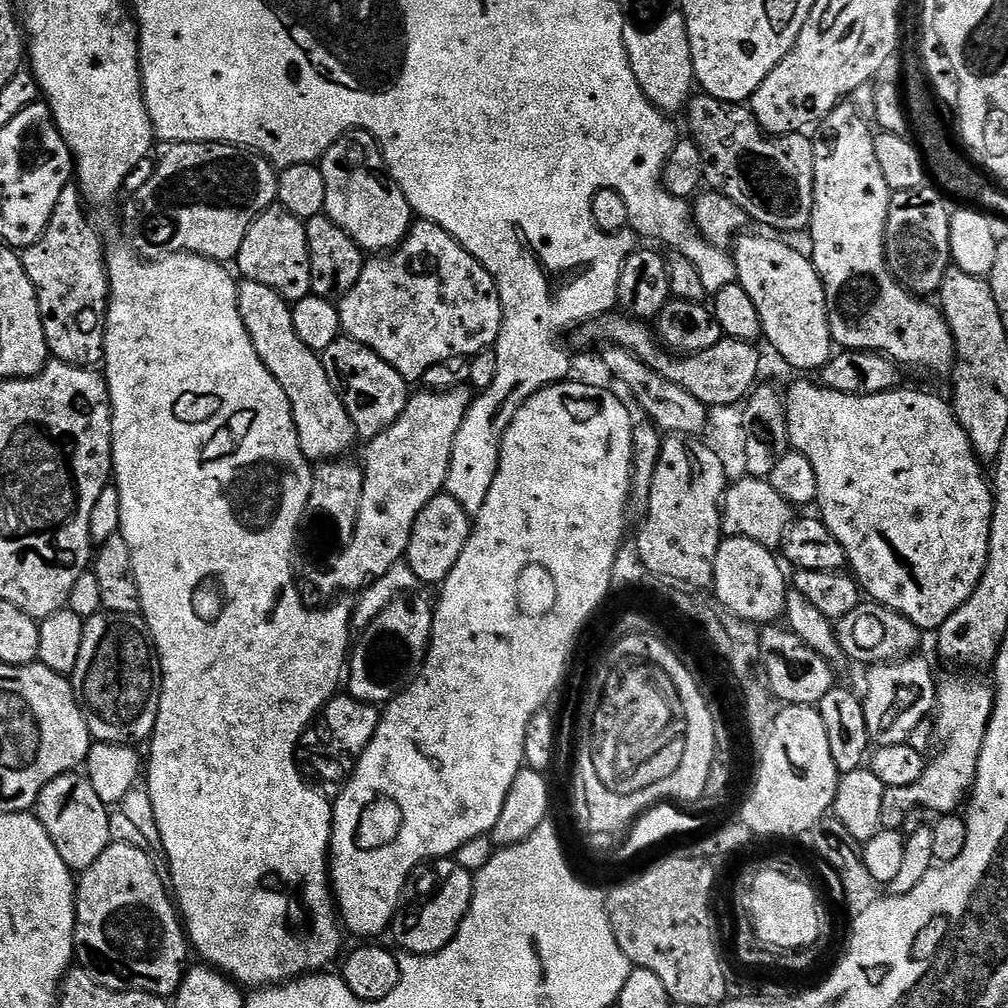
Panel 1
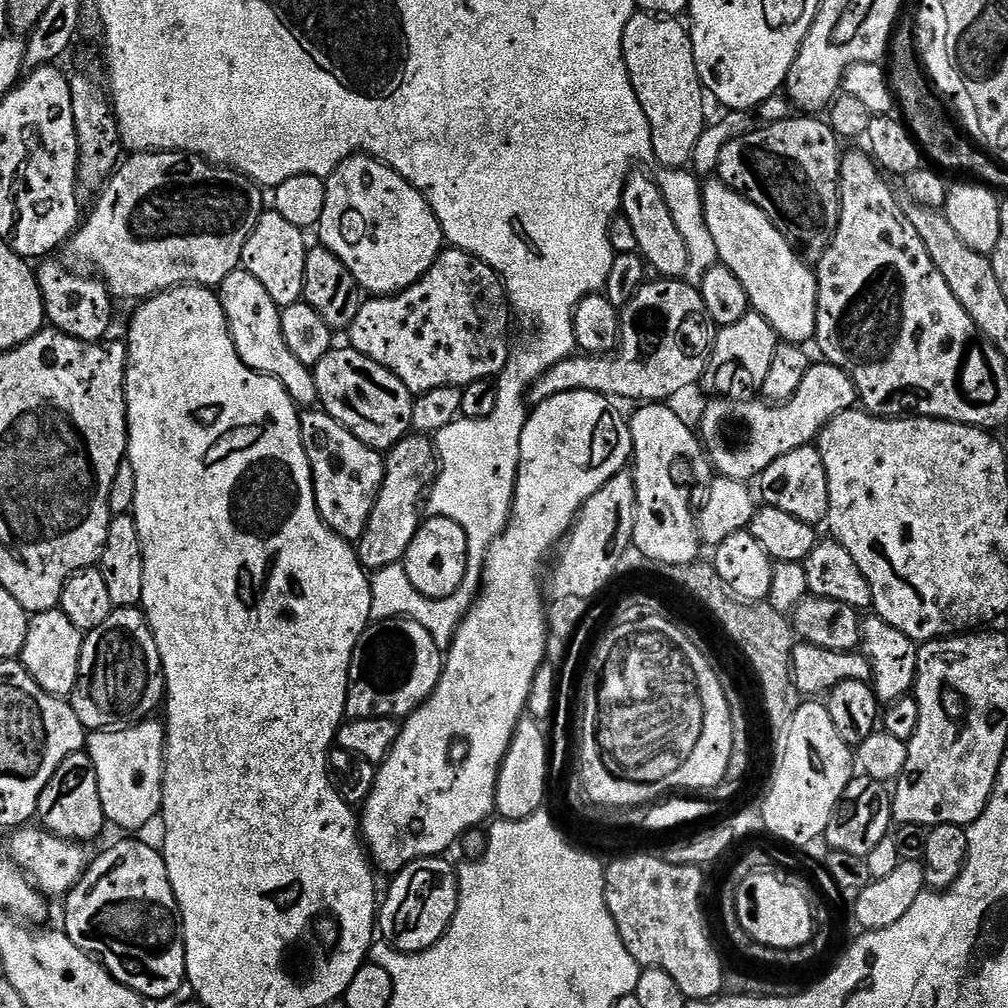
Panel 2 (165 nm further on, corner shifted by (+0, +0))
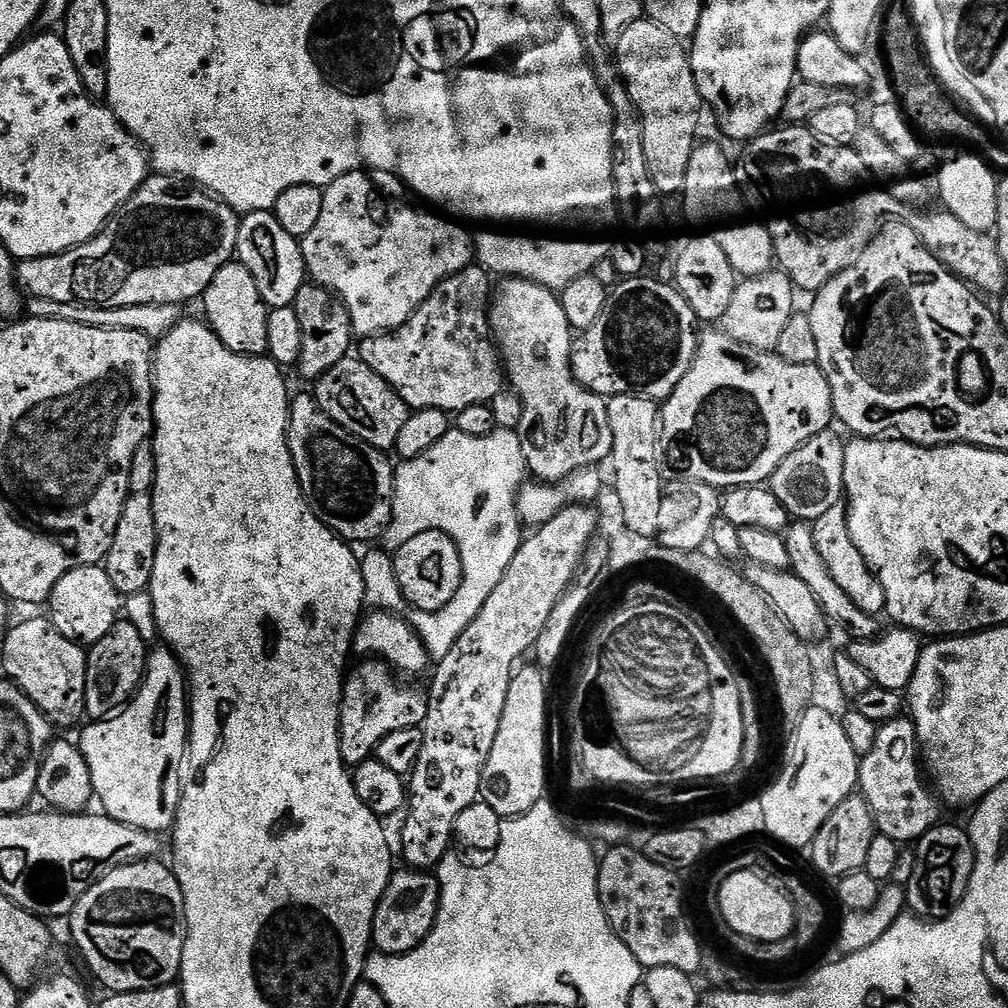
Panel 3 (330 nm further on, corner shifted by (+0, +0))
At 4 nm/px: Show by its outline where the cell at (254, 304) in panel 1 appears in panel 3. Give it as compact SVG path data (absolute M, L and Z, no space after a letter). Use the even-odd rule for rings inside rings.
M230 262L222 266L222 270L214 274L214 282L210 282L210 286L204 292L203 304L203 315L208 327L231 352L243 356L262 356L267 353L266 322L270 309L265 304L262 294L258 294L258 286L254 286L254 278L244 264Z

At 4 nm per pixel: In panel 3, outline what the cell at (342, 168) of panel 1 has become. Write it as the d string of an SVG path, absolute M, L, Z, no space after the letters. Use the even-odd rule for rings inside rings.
M371 170L347 172L323 189L323 194L318 226L303 236L300 245L304 271L311 283L340 297L357 337L400 328L443 280L473 263L474 240L469 229L417 202L397 176Z

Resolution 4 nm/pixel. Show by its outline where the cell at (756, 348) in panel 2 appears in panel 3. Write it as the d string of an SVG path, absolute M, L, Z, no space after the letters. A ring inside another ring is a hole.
M779 270L741 279L734 290L734 299L730 301L730 307L724 315L722 330L734 342L746 345L755 353L772 352L778 346L778 337L786 327L786 322L790 322L797 311L795 295L797 293L791 278Z

